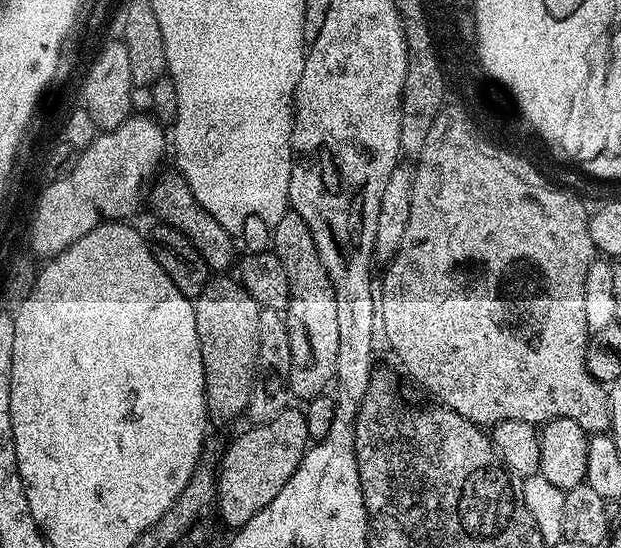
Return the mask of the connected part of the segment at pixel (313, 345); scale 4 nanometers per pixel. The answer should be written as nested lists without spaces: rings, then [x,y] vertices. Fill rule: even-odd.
[[[288,212],[281,216],[281,220],[273,228],[273,253],[279,257],[281,264],[285,264],[285,276],[291,285],[291,300],[287,304],[285,319],[289,334],[289,349],[292,356],[290,372],[290,393],[297,399],[310,400],[318,398],[324,393],[328,385],[332,385],[337,364],[337,296],[333,290],[333,284],[325,272],[325,264],[321,262],[321,256],[315,247],[313,232],[309,230],[309,224],[301,220],[301,216],[294,212]]]

